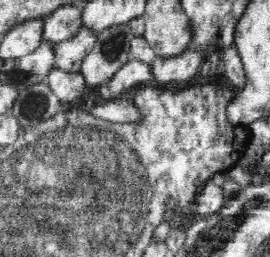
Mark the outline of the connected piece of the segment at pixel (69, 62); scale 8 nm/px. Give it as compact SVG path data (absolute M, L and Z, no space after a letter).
M83 29L70 40L53 45L53 70L79 73L85 56L93 50L97 36Z

